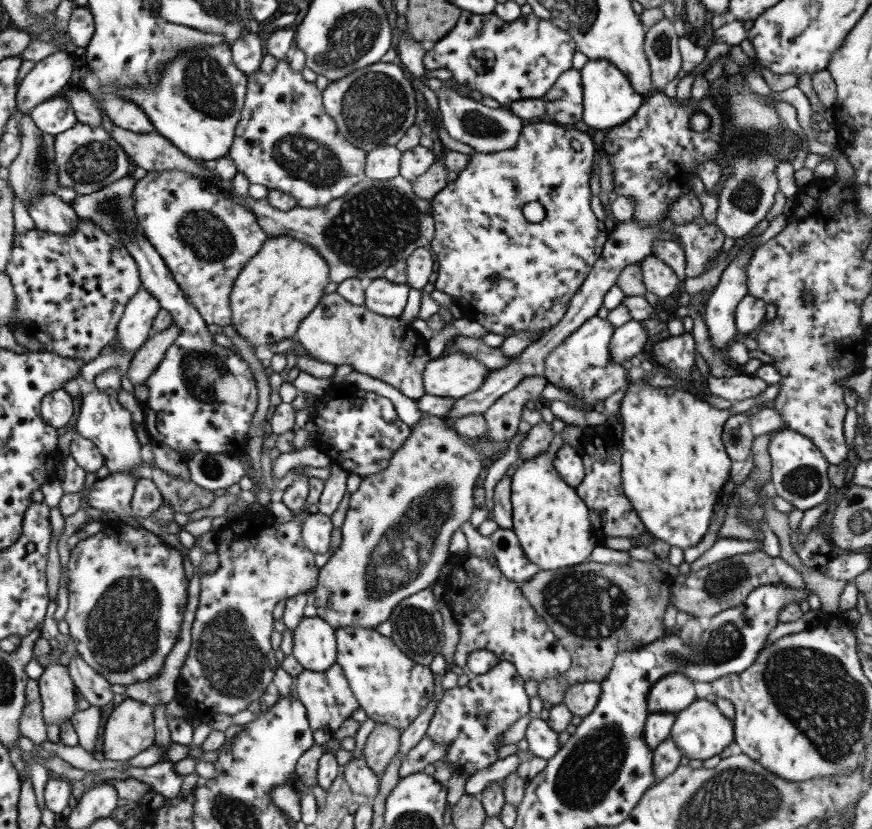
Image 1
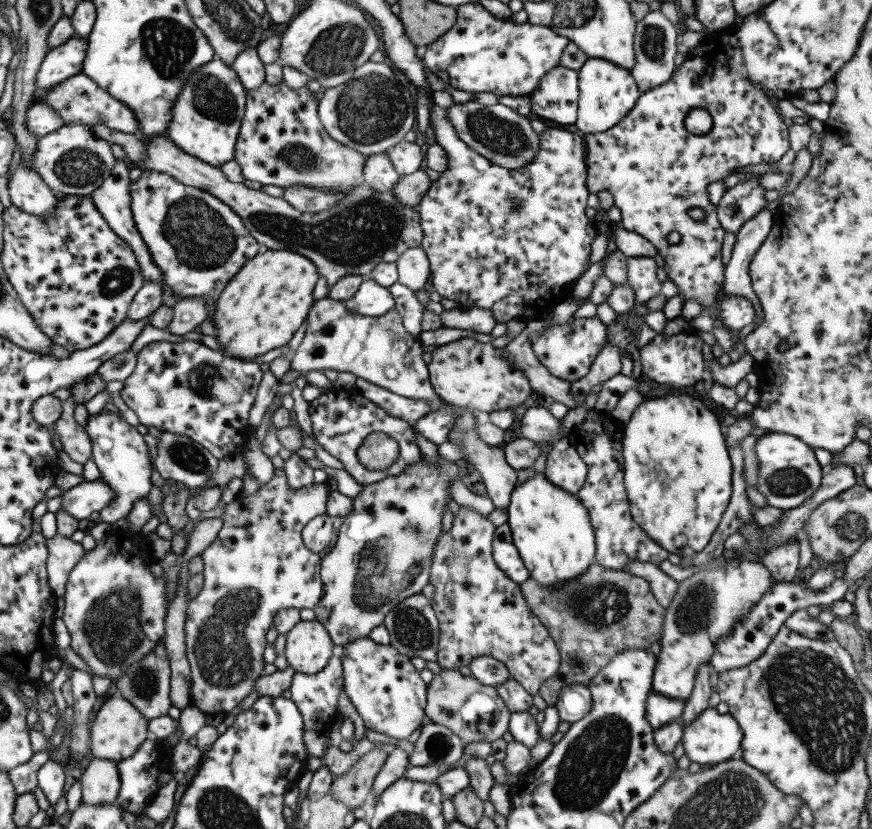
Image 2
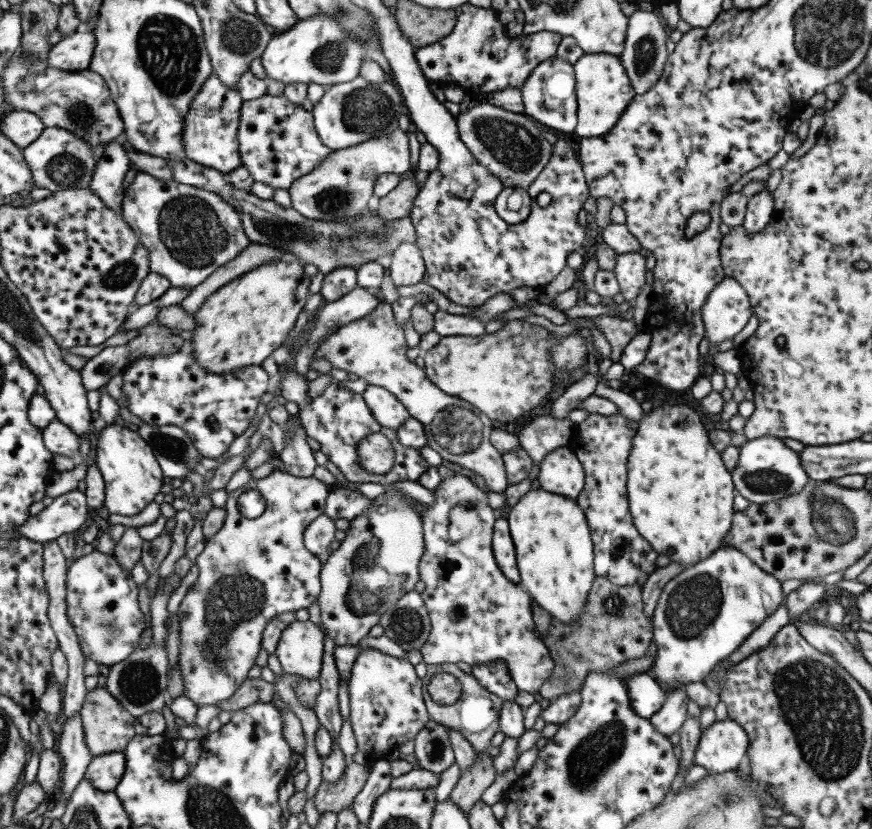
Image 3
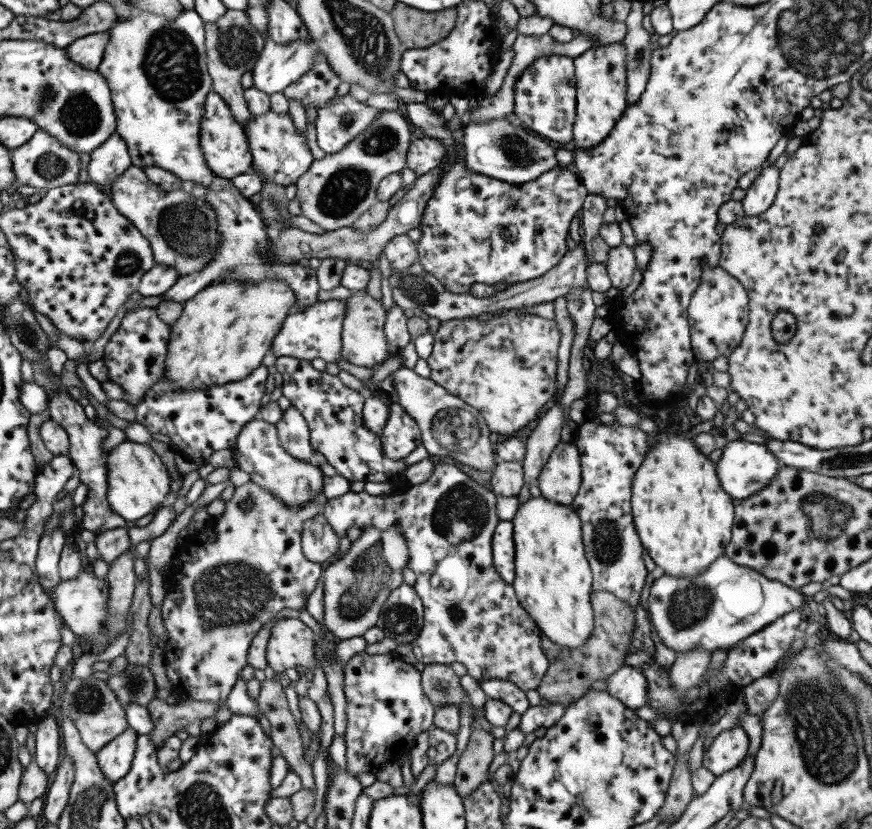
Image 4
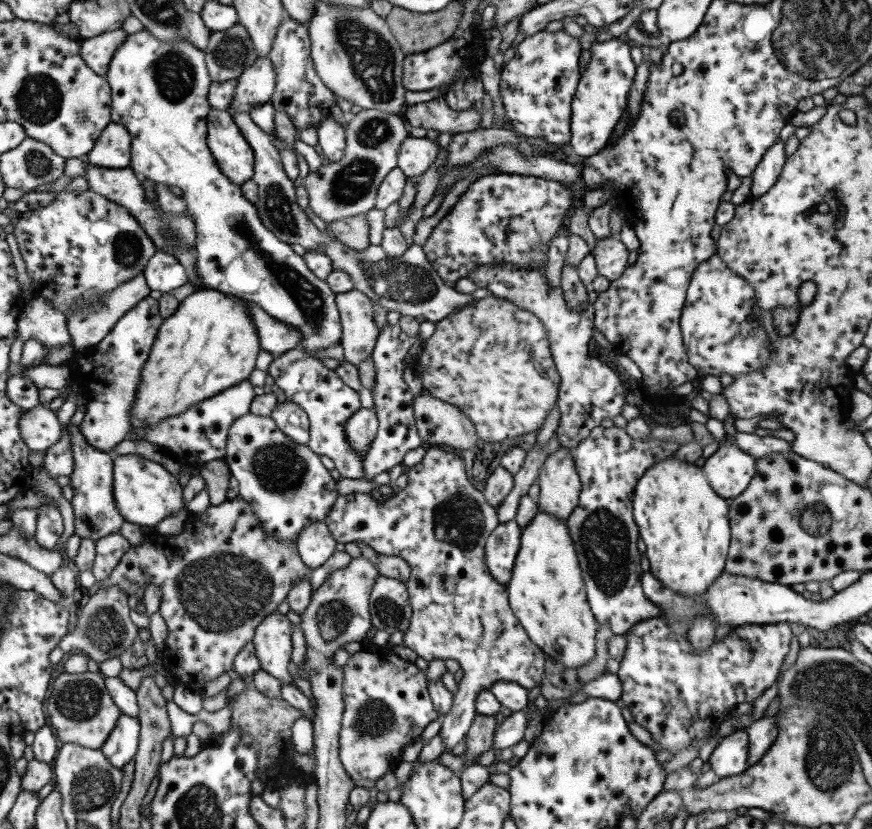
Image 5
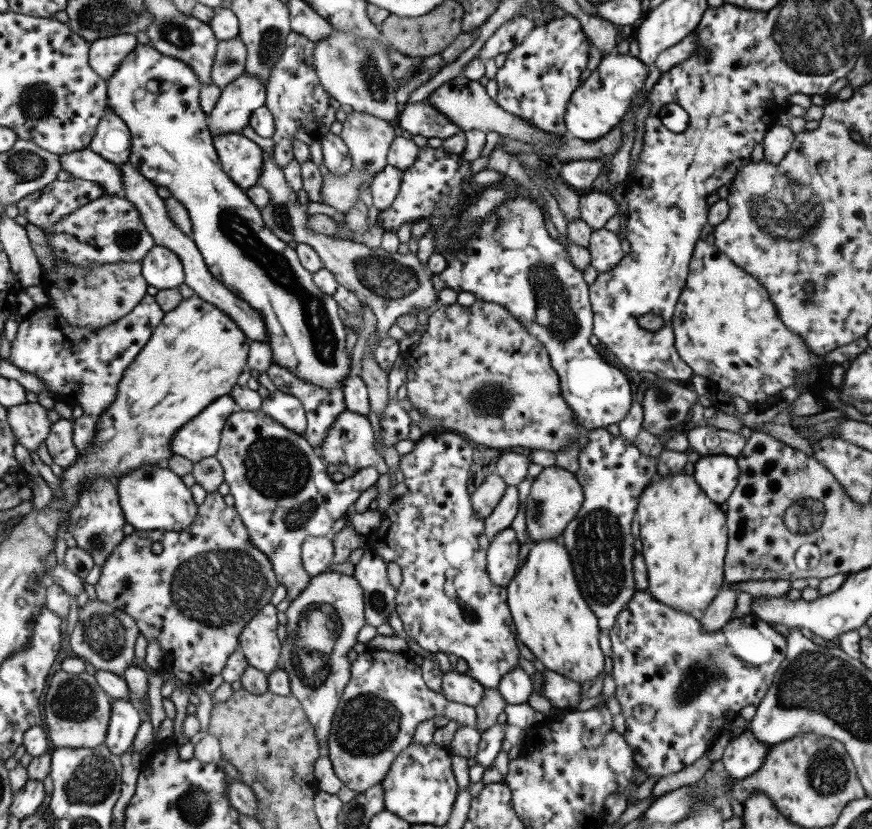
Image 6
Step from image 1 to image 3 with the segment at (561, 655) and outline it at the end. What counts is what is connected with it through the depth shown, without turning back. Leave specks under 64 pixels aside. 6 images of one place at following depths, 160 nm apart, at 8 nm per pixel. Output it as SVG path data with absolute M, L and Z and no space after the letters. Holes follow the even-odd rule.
M449 474L445 478L440 478L438 486L432 490L434 501L428 505L414 502L414 508L420 514L421 527L423 527L423 552L419 562L417 563L418 578L422 582L422 591L420 592L422 601L428 612L428 619L430 620L430 631L427 640L421 645L419 652L421 653L422 660L425 665L428 664L440 664L440 663L457 663L465 662L465 664L475 665L489 664L494 660L499 660L507 666L507 671L510 674L511 681L515 683L516 689L521 692L525 691L531 694L538 692L538 688L543 684L544 680L547 680L553 670L553 661L551 660L548 648L544 646L544 642L540 638L540 634L535 630L534 622L532 619L532 608L530 596L526 591L518 584L507 580L503 573L500 572L494 556L490 542L492 540L492 531L494 523L496 522L495 515L493 515L493 509L487 505L487 491L486 489L480 489L471 479L467 479L465 476L459 474Z

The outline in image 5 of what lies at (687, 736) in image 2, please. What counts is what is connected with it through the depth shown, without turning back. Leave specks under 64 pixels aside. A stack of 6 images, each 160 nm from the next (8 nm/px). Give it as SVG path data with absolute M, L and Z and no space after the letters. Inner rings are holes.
M744 729L723 737L708 756L715 777L732 777L748 767L748 736Z

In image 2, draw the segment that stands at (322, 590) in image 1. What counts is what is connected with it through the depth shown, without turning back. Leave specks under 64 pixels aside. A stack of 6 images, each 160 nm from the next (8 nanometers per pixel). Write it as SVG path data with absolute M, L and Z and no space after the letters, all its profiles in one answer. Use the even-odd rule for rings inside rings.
M422 456L421 461L409 465L405 471L401 471L401 474L397 477L388 477L379 482L374 482L373 484L364 485L361 492L351 498L352 507L351 510L343 517L343 524L337 530L337 540L333 544L333 548L328 548L325 555L320 558L320 581L322 584L321 598L317 601L317 604L312 608L314 612L314 619L321 623L321 626L325 629L325 632L329 635L329 638L333 641L336 648L343 646L348 642L353 642L358 638L365 638L373 630L373 627L382 624L384 616L399 604L404 598L411 596L412 594L417 594L422 591L422 588L428 584L428 572L429 564L432 560L432 552L434 549L435 542L437 542L437 536L441 532L441 513L443 508L447 507L447 498L450 498L450 492L448 491L448 486L453 479L460 479L459 474L461 474L460 462L448 462L437 456L437 467L431 465L429 461L425 461L425 456Z

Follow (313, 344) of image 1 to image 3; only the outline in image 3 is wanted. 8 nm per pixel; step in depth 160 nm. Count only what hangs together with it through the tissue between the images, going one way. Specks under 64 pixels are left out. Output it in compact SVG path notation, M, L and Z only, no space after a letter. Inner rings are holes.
M387 302L379 303L373 310L369 311L369 314L332 330L322 342L316 345L314 358L323 356L325 360L329 361L332 368L339 368L339 370L344 370L347 373L356 374L359 378L364 378L368 385L383 387L387 392L393 394L395 399L405 407L409 417L423 425L425 443L427 443L424 446L429 446L435 450L443 461L457 464L461 468L466 468L477 476L481 476L486 484L486 490L504 492L509 484L506 481L507 475L505 475L502 455L491 446L488 440L491 428L495 424L467 402L440 392L437 386L427 378L423 369L405 358L405 350L408 348L404 341L402 329L401 324L395 322L391 305Z

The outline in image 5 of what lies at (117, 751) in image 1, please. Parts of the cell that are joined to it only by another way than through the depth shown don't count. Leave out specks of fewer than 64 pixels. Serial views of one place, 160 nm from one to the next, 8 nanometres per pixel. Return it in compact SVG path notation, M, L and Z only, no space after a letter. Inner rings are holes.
M88 671L81 675L60 673L49 686L45 709L54 737L60 744L72 742L93 750L101 748L121 713L106 691L104 678Z

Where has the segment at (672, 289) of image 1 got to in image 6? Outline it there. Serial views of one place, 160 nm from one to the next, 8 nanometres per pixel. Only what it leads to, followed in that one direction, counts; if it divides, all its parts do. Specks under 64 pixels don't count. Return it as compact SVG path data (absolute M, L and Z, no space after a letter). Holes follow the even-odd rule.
M604 228L591 231L586 249L590 254L590 265L597 272L613 268L624 254L619 247L618 235Z

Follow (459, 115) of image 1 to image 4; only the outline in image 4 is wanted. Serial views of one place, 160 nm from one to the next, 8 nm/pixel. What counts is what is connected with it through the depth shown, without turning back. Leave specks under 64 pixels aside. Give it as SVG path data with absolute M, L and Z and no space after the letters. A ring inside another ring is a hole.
M507 116L494 118L493 120L470 120L466 119L463 127L464 144L464 165L469 172L483 174L512 185L520 185L522 182L532 181L541 176L544 172L549 172L554 166L558 166L557 160L553 157L554 148L548 145L548 141L543 136L533 133L519 124L511 125Z

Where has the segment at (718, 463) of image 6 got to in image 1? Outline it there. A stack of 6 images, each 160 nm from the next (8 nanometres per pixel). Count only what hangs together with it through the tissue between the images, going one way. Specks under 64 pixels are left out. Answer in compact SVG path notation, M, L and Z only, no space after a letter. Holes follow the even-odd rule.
M788 429L777 430L771 434L767 453L771 459L770 493L781 496L797 510L807 510L821 504L829 488L827 479L828 463L819 449L801 434Z

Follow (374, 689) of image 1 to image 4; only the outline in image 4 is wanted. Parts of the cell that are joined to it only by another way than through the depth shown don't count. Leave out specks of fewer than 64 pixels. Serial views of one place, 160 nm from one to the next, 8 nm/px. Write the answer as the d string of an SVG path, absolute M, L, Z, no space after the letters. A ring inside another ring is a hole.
M360 652L349 658L342 669L342 691L346 702L346 725L342 738L346 770L374 774L386 763L393 763L401 755L409 753L415 744L415 736L433 726L434 706L423 692L419 674L412 664L405 664L403 659L397 660L394 652L377 656Z

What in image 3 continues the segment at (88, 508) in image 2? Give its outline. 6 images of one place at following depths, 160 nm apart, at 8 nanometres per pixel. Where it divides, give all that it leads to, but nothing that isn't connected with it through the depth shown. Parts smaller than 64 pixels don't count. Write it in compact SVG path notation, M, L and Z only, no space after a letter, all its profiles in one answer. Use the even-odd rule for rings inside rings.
M75 489L53 498L40 513L29 515L25 519L25 524L17 528L17 533L22 539L43 544L55 541L63 534L79 531L85 518L87 518L85 495Z

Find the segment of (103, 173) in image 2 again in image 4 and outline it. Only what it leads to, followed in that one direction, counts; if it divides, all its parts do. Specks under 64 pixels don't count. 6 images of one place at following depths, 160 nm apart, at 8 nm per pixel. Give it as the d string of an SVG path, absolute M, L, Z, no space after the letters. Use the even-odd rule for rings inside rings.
M41 128L37 129L24 145L18 146L16 149L8 149L8 151L11 170L14 174L12 186L23 186L25 184L25 186L48 191L51 188L57 188L57 186L79 182L77 180L79 172L78 153L61 146L60 142L57 142Z

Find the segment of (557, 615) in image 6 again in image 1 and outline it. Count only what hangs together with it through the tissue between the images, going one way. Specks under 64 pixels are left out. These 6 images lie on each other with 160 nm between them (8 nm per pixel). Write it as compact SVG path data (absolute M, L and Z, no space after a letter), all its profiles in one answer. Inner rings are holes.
M559 433L554 434L545 453L518 464L510 478L511 531L527 560L537 566L539 571L580 565L597 545L597 530L589 523L585 503L553 469L553 458L563 444Z

